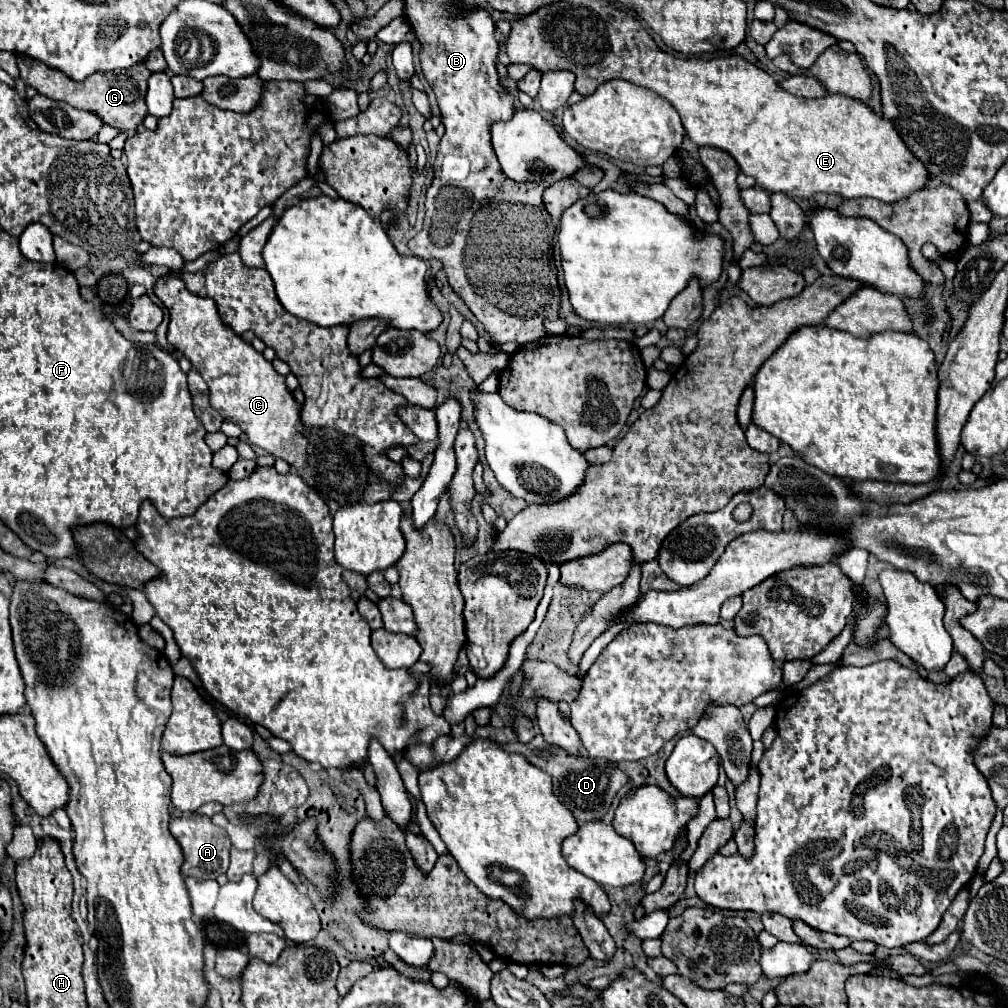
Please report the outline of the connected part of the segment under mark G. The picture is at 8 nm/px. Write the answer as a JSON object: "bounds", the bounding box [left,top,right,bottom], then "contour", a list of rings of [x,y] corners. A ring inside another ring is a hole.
{"bounds":[18,56,150,134],"contour":[[[18,56],[18,68],[20,68],[20,78],[38,90],[38,94],[44,94],[52,100],[62,100],[74,108],[94,112],[100,116],[100,120],[108,126],[114,126],[118,132],[134,134],[138,124],[144,120],[148,114],[144,96],[146,96],[146,80],[150,76],[150,70],[140,62],[132,68],[116,72],[98,72],[88,76],[84,82],[74,82],[68,76],[64,76],[60,70],[52,70],[42,62],[36,62],[28,56]],[[140,72],[142,72],[142,86],[140,86]]]}

